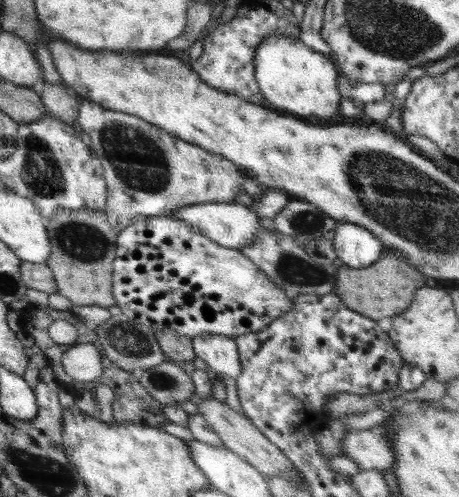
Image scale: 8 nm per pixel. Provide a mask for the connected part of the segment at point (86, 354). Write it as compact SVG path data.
M74 343L71 349L63 353L61 366L63 371L77 381L95 381L103 373L101 355L97 348L89 343Z

